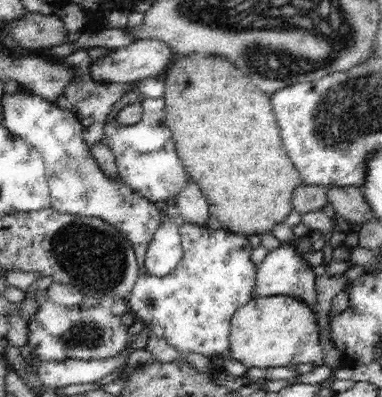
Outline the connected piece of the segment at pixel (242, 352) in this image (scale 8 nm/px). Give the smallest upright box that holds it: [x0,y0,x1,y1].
[229,294,324,369]

